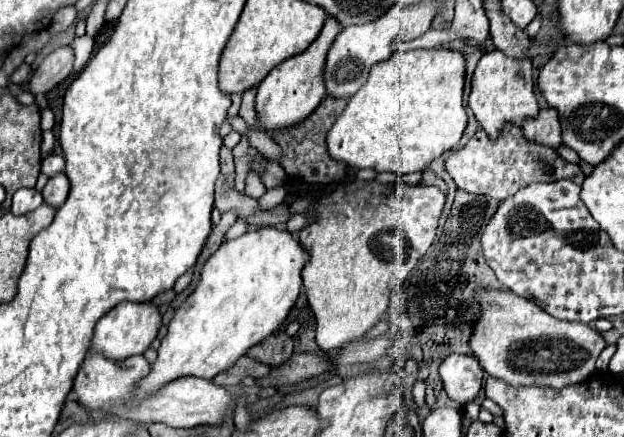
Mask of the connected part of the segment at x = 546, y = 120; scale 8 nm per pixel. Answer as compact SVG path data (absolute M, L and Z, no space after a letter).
M544 109L538 113L536 119L526 119L522 123L522 133L528 141L536 141L552 149L558 149L562 145L560 119L554 109Z

